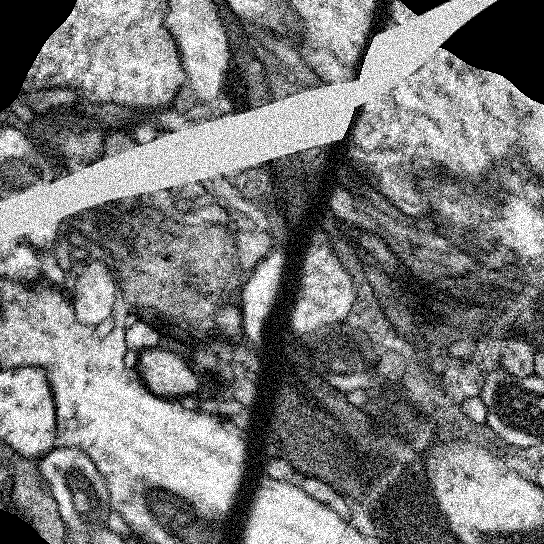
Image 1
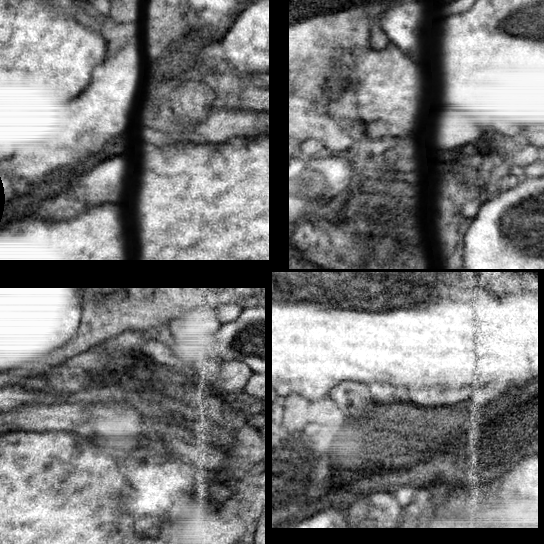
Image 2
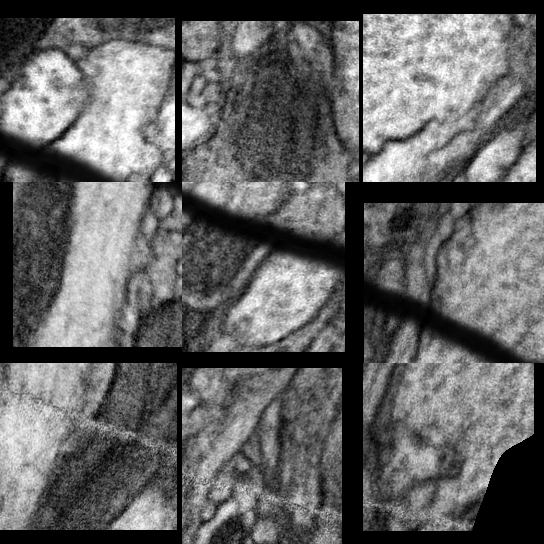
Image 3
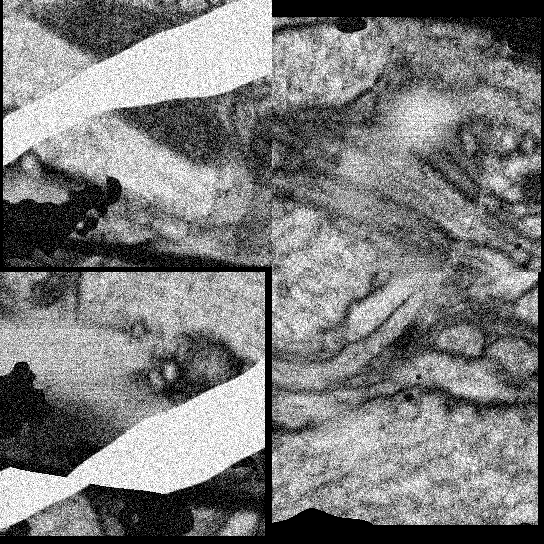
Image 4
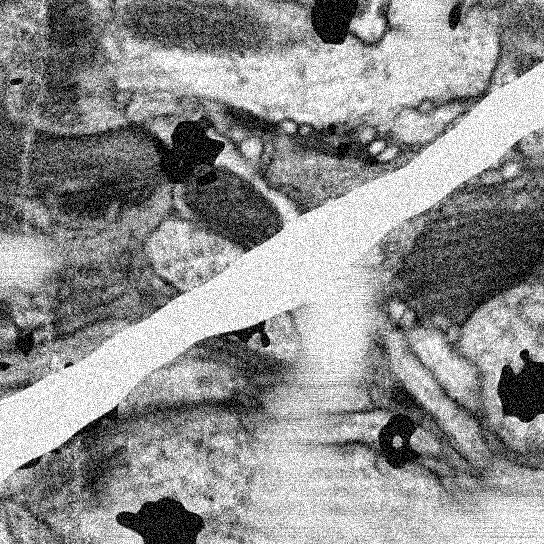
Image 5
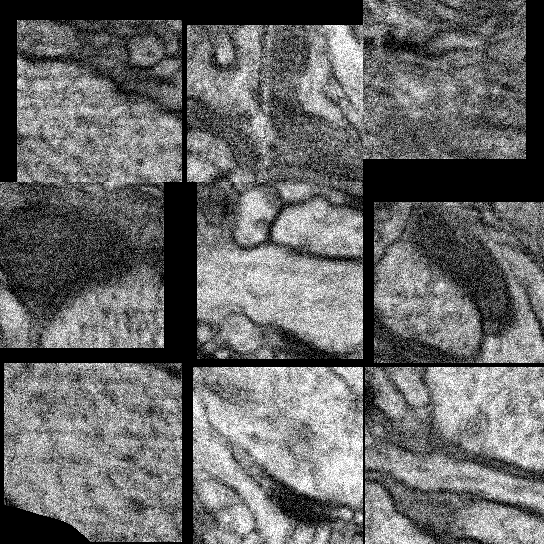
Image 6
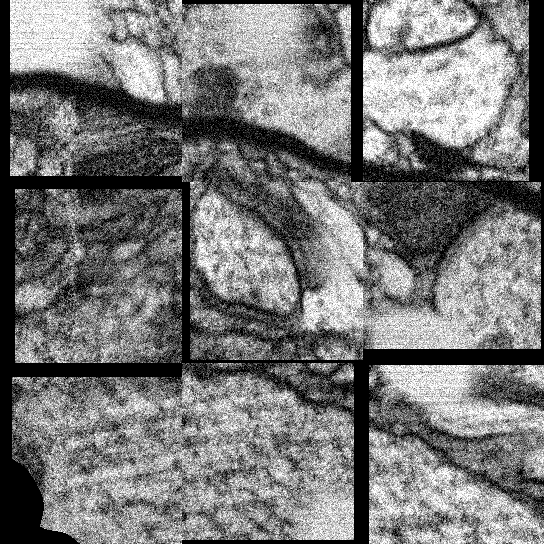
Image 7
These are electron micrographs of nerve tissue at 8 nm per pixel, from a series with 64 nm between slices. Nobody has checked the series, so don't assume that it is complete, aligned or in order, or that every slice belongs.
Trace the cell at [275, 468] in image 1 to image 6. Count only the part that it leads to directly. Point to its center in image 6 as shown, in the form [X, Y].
[513, 347]

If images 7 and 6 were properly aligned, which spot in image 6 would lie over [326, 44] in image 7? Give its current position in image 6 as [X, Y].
[221, 221]

